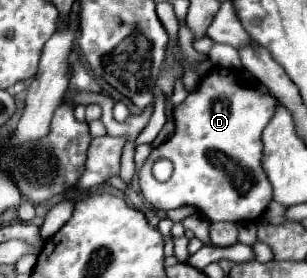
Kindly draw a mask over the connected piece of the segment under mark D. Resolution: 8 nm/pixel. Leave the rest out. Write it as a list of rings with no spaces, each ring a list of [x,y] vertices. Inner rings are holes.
[[[211,69],[199,83],[195,91],[187,95],[187,99],[173,109],[175,119],[175,133],[155,147],[147,157],[143,169],[139,171],[139,185],[145,201],[161,211],[177,209],[177,207],[197,207],[209,221],[257,221],[261,213],[265,213],[267,203],[271,201],[271,191],[263,191],[263,169],[261,169],[261,131],[275,115],[277,99],[267,93],[259,91],[257,87],[243,85],[239,75],[229,69]],[[157,159],[169,159],[173,163],[173,175],[167,183],[159,183],[151,175],[151,167]]]

